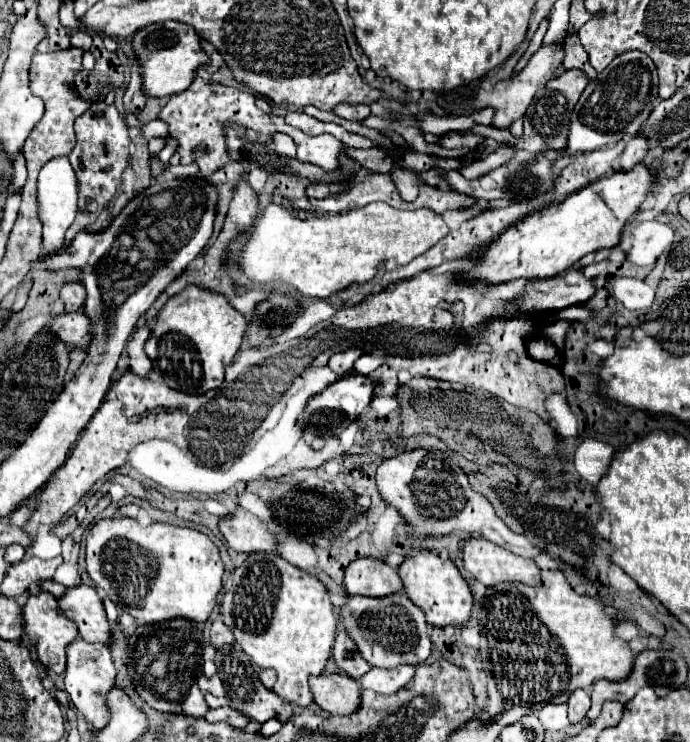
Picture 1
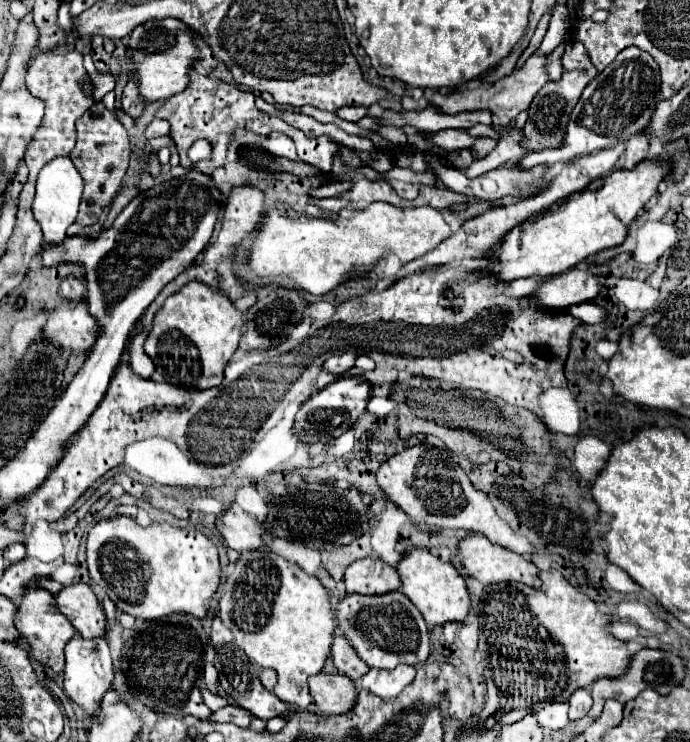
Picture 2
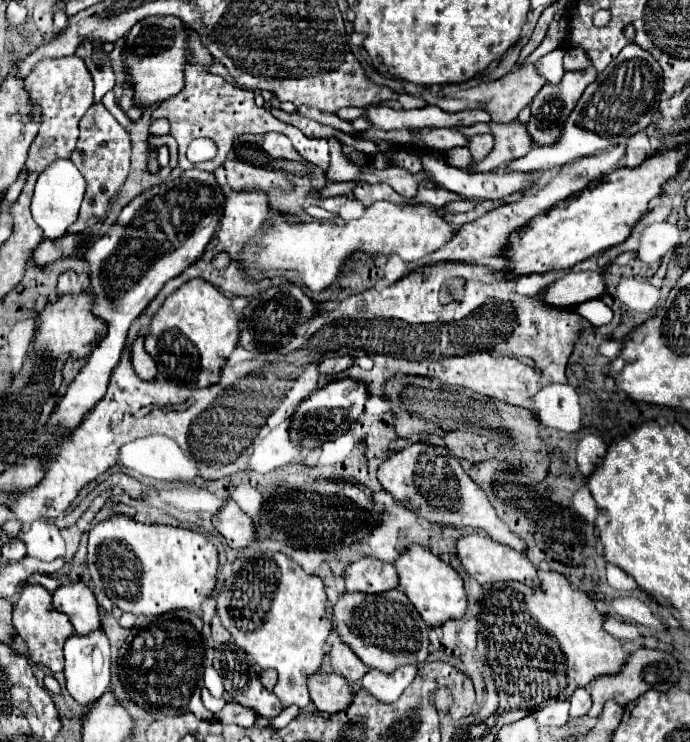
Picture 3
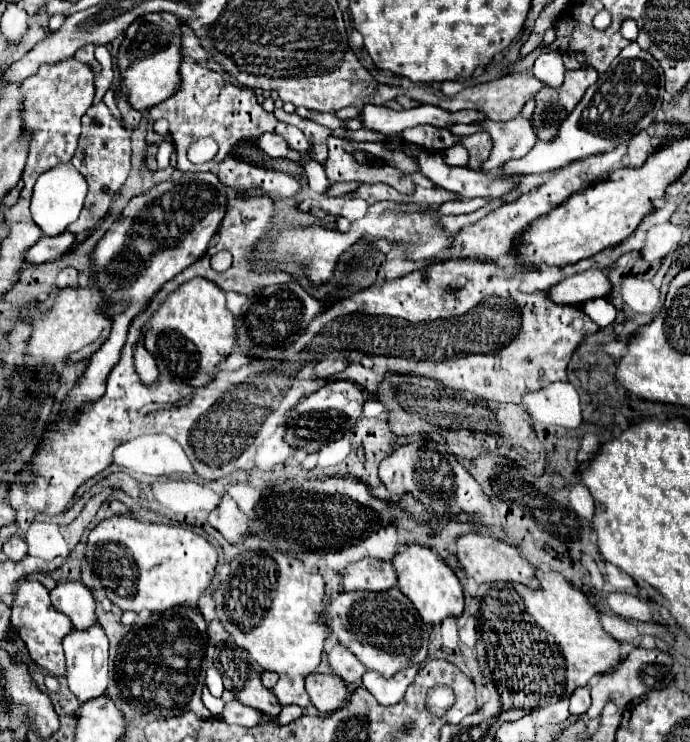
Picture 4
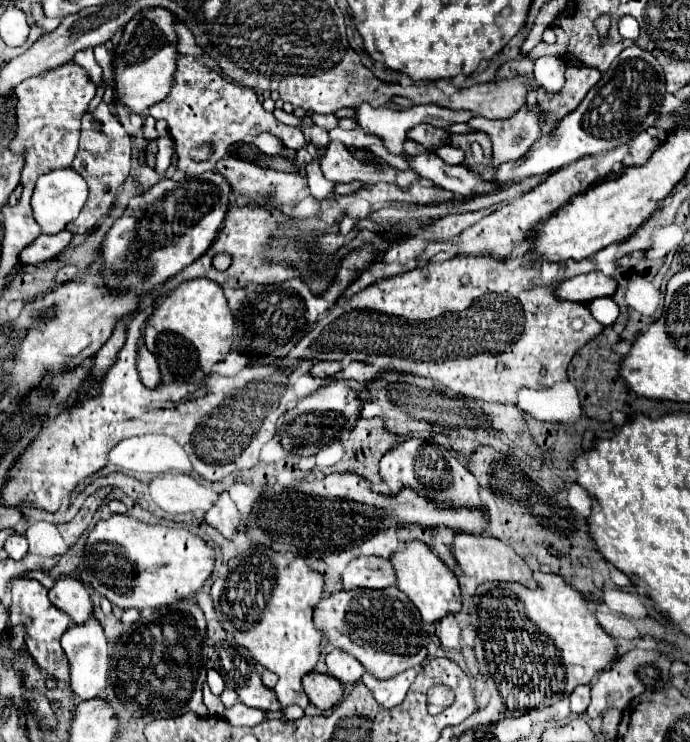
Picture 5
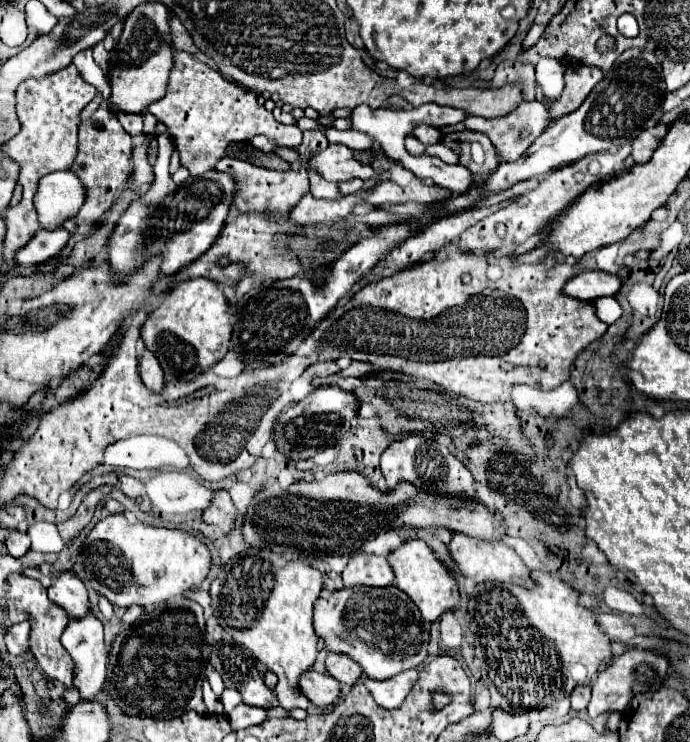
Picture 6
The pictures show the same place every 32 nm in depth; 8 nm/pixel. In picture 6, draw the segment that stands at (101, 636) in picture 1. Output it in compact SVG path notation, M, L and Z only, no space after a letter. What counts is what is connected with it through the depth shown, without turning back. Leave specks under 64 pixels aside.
M62 572L58 578L54 578L52 586L48 588L48 598L64 608L68 616L80 618L90 614L90 602L88 602L88 592L84 582L72 574L72 572Z

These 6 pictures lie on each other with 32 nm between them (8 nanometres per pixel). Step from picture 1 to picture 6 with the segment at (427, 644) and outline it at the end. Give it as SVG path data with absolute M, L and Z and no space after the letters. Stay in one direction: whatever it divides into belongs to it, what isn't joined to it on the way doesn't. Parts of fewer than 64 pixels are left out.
M356 586L322 596L314 604L314 628L328 652L352 656L374 680L388 680L404 670L418 668L428 656L428 626L416 604L396 586Z

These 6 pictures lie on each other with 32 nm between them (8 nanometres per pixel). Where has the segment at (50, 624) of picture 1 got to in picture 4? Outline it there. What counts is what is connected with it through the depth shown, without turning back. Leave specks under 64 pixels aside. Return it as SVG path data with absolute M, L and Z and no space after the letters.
M22 580L16 586L16 594L14 596L16 598L12 602L12 626L14 626L14 630L18 630L18 636L26 642L30 658L38 666L46 668L50 674L64 676L66 660L64 660L64 652L62 652L62 638L68 632L72 632L72 622L68 620L68 616L64 616L62 612L52 608L48 590L42 584L38 584L38 582Z

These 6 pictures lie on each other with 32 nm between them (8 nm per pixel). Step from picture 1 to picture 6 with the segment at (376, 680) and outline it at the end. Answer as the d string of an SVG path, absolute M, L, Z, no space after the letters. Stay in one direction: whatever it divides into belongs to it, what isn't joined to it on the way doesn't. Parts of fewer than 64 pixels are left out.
M408 670L408 672L400 672L400 676L394 676L394 678L382 680L382 682L364 678L364 684L382 708L392 710L404 702L404 698L412 690L416 678L418 678L418 670Z

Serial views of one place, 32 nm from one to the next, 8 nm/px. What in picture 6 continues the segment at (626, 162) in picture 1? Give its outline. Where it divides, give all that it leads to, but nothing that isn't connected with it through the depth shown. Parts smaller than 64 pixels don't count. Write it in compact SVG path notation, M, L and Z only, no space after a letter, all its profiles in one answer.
M640 132L632 144L632 158L636 164L646 164L652 158L652 152L658 148L660 140L654 138L650 132Z

